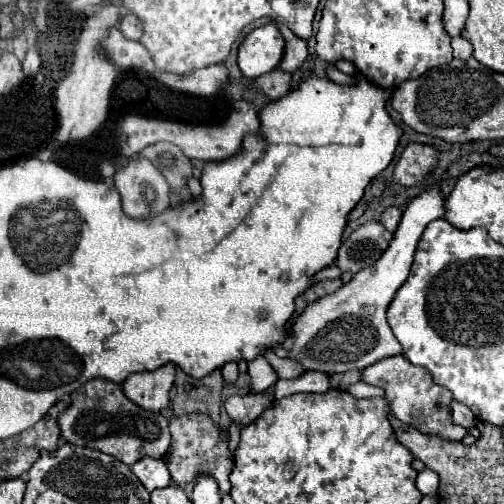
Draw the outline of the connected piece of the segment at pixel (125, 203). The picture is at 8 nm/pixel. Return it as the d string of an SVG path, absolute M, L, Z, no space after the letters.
M130 158L116 170L114 182L122 196L122 210L132 218L154 216L170 206L168 182L146 158Z

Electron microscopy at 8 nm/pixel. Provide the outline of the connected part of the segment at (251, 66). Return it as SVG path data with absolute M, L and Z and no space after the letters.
M266 24L252 30L238 50L238 66L248 80L268 74L278 68L284 56L284 38L276 24Z

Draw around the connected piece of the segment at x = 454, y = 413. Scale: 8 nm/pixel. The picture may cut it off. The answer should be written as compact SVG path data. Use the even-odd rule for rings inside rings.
M452 402L450 404L450 416L452 416L452 424L458 424L458 426L464 426L464 428L472 428L476 426L476 420L472 416L472 410L466 408L464 404L460 402Z

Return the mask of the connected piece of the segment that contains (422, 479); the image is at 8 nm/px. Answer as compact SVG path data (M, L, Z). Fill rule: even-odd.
M424 468L422 472L418 472L416 488L422 494L436 494L438 492L438 476L436 476L436 472L432 472L430 468Z

